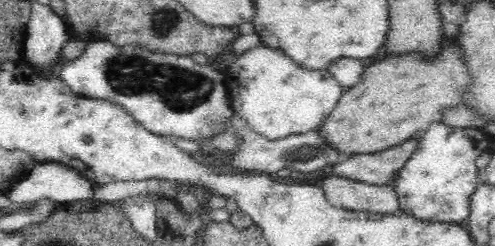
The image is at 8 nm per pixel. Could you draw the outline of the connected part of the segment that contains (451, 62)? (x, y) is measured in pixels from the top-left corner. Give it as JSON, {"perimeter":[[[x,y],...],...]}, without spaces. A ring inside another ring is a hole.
{"perimeter":[[[455,38],[446,40],[440,54],[432,60],[417,52],[392,55],[366,68],[356,86],[345,88],[336,108],[317,130],[328,145],[347,156],[380,152],[423,134],[430,124],[441,122],[444,110],[464,105],[465,93],[472,84],[465,55]]]}

